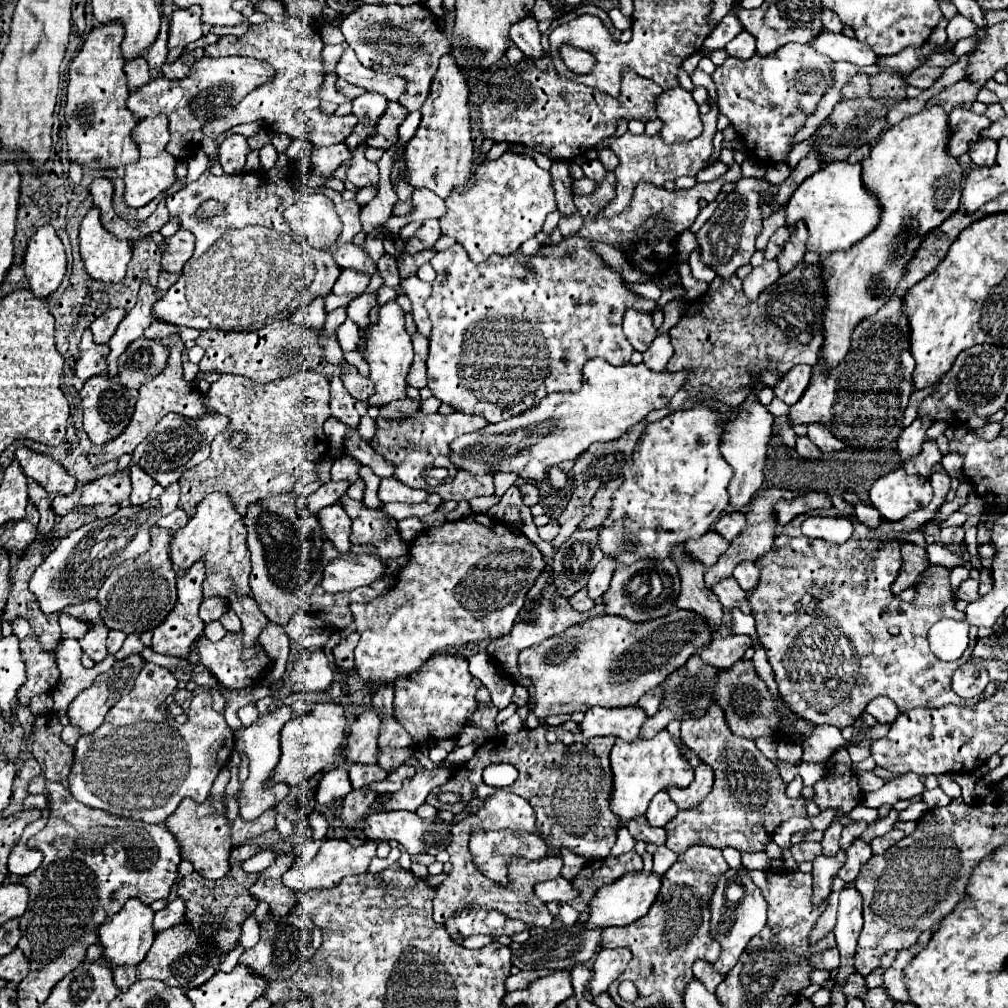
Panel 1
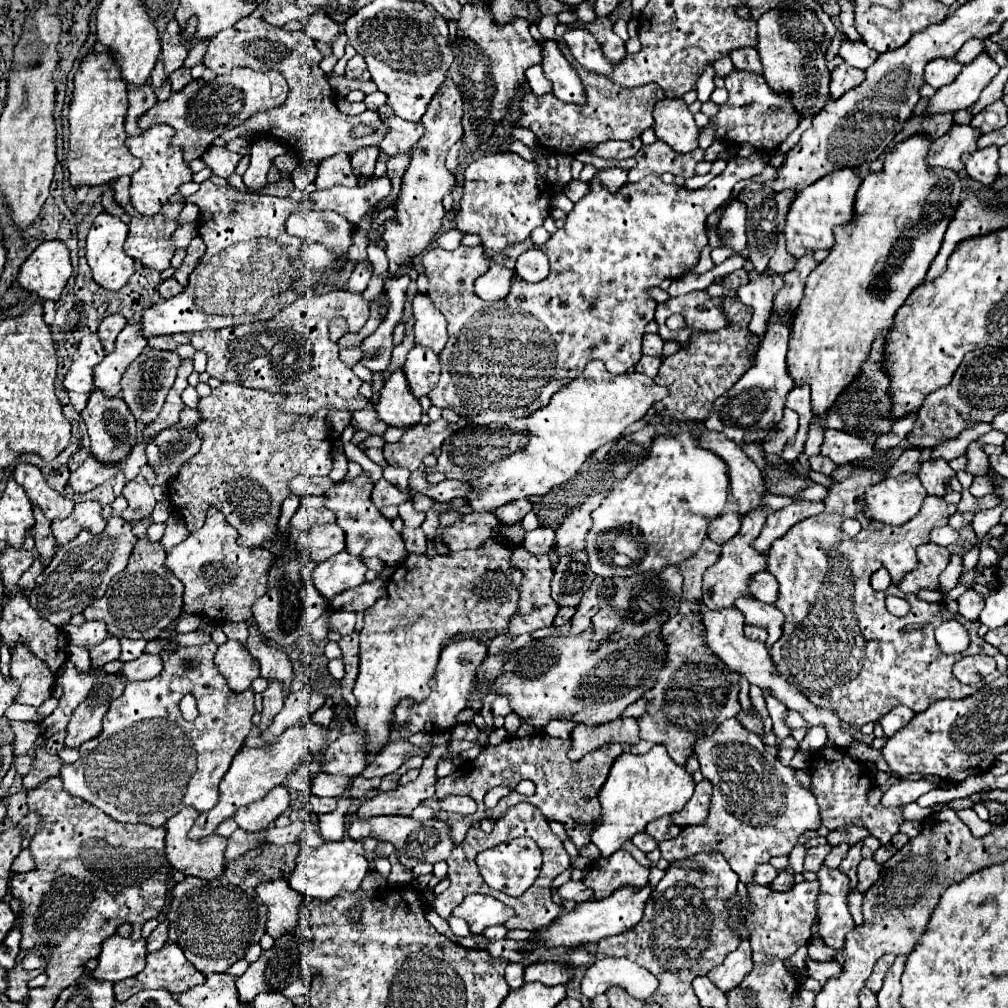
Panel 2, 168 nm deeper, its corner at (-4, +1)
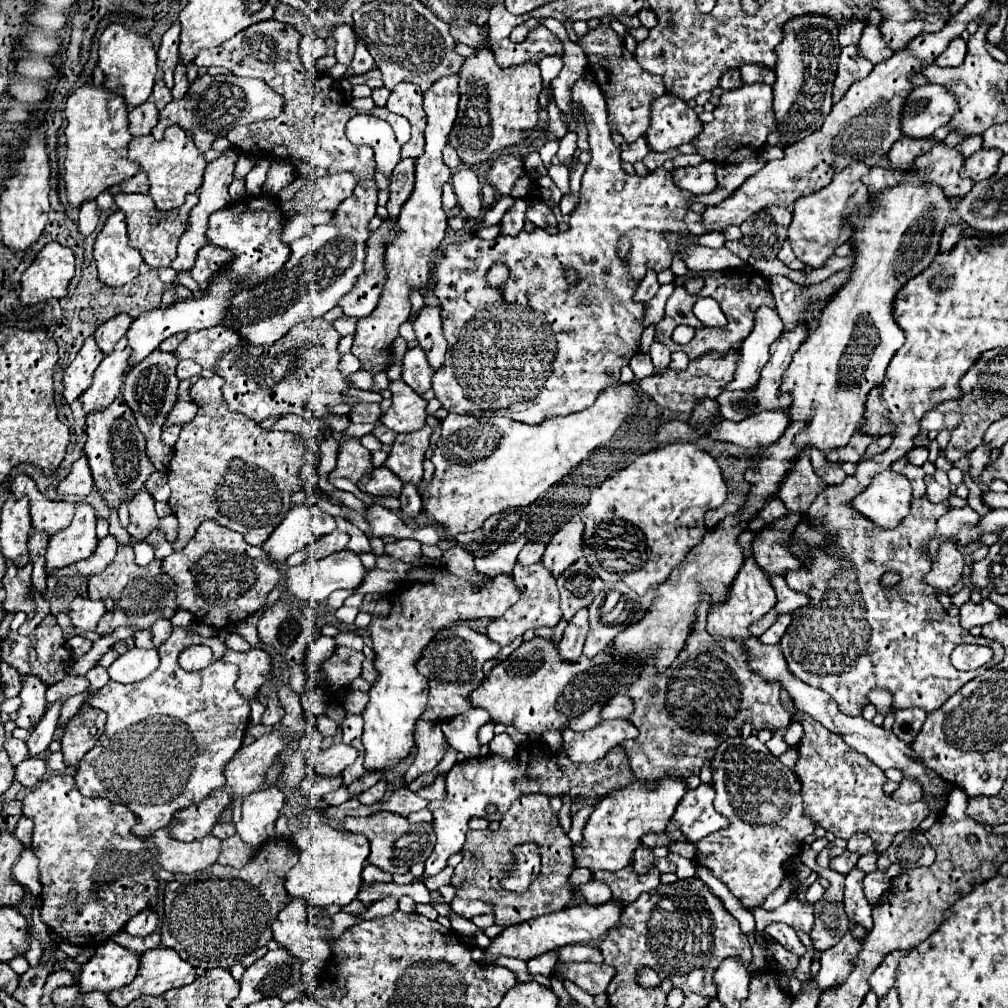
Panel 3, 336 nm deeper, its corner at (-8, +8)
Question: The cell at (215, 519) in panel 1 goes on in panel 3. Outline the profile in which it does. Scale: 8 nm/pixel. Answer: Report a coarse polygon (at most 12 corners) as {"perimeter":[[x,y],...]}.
{"perimeter":[[204,521],[162,561],[178,609],[216,629],[280,581],[260,547]]}

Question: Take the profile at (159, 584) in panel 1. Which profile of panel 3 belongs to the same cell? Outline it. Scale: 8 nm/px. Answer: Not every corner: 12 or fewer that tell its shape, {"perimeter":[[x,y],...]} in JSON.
{"perimeter":[[132,545],[88,579],[88,597],[116,609],[96,625],[148,629],[176,613],[172,579],[154,559],[134,563]]}

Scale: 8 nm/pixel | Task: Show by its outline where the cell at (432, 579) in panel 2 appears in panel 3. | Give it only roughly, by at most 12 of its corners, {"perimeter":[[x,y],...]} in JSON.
{"perimeter":[[446,573],[392,597],[368,627],[376,685],[362,713],[364,771],[414,749],[428,679],[414,661],[458,619],[518,601],[510,575]]}

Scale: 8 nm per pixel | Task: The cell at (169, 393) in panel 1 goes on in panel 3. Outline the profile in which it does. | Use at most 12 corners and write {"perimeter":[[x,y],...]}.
{"perimeter":[[84,455],[58,483],[60,495],[90,495],[94,491]]}

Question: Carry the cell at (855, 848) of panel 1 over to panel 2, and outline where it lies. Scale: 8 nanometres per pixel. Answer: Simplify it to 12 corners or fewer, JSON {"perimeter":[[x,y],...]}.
{"perimeter":[[874,858],[858,864],[858,890],[864,894],[880,876]]}

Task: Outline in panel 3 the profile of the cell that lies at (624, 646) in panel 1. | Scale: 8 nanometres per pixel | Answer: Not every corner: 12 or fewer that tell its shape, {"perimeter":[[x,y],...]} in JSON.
{"perimeter":[[534,637],[468,695],[524,735],[588,731],[642,667]]}

